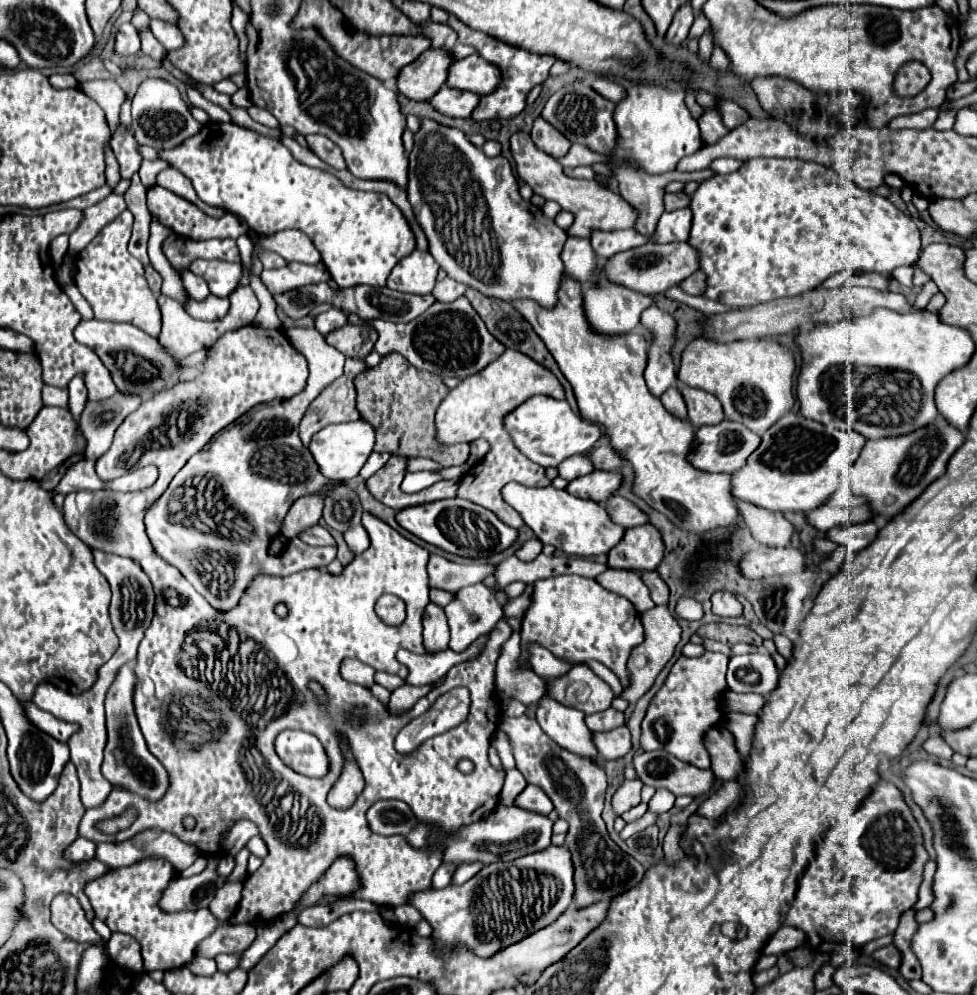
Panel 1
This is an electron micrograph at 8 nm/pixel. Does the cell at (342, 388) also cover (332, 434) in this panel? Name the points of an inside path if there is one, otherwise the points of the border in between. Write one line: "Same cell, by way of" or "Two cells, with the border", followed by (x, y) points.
Two cells, with the border (308, 446), (308, 444), (311, 442), (311, 437), (315, 435), (317, 431), (321, 431), (321, 429), (327, 427), (327, 425), (358, 421), (361, 418)

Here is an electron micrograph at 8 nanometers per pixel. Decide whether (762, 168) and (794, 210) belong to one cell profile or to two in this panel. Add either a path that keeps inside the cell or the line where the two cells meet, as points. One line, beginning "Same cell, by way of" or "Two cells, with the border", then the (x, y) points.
Same cell, by way of (799, 209)

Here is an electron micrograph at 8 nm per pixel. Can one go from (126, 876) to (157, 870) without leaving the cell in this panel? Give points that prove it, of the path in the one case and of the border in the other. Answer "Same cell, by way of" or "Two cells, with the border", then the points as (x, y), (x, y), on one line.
Same cell, by way of (156, 869)

